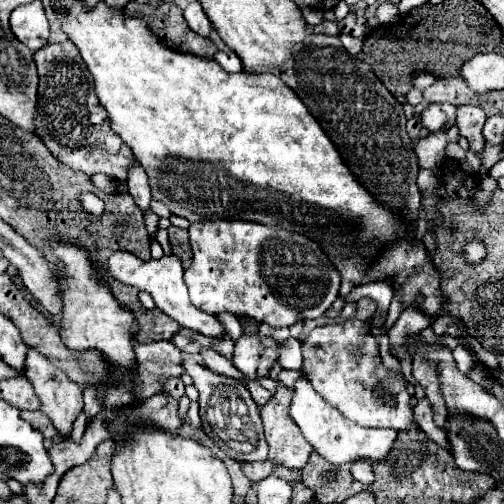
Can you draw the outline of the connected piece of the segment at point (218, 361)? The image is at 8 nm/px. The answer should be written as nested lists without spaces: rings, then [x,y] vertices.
[[[204,350],[204,352],[200,352],[200,356],[202,356],[204,364],[206,364],[210,370],[214,370],[214,372],[218,372],[218,374],[226,374],[226,376],[236,378],[236,380],[242,380],[242,378],[240,378],[240,370],[238,370],[230,360],[224,360],[224,356],[216,354],[214,350]]]

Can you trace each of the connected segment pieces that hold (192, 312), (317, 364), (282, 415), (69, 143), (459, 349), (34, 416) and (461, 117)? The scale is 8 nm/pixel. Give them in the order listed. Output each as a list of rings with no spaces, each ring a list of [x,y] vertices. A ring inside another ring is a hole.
[[[114,252],[110,258],[108,258],[108,264],[106,264],[108,272],[124,282],[124,284],[130,284],[138,290],[146,290],[152,294],[156,306],[168,314],[172,320],[176,320],[180,326],[192,330],[192,332],[198,332],[198,334],[204,334],[204,336],[210,336],[210,338],[224,338],[228,332],[224,328],[224,324],[208,314],[208,312],[200,312],[192,302],[190,302],[190,296],[188,296],[188,288],[182,280],[182,262],[176,258],[176,256],[162,256],[160,260],[150,260],[150,262],[142,262],[138,260],[134,254],[130,252]]]
[[[350,318],[340,324],[328,324],[314,328],[302,342],[304,374],[314,390],[332,406],[336,406],[346,418],[354,418],[358,424],[374,424],[380,428],[406,430],[412,420],[412,408],[406,390],[406,376],[384,368],[380,358],[380,346],[370,334],[370,324]]]
[[[278,384],[278,392],[260,408],[264,434],[270,444],[268,458],[286,468],[304,468],[312,454],[312,446],[304,440],[300,428],[288,416],[292,390]]]
[[[66,40],[60,44],[48,44],[34,52],[36,56],[36,66],[38,66],[38,76],[40,76],[40,86],[38,86],[38,102],[36,102],[36,118],[34,118],[34,134],[44,140],[46,148],[66,166],[74,170],[82,170],[88,176],[94,174],[106,174],[112,180],[126,182],[128,180],[128,170],[136,164],[136,158],[128,144],[120,140],[116,132],[112,132],[108,124],[108,114],[106,108],[100,106],[100,100],[94,92],[94,78],[88,72],[78,48]]]
[[[460,344],[460,346],[456,346],[456,348],[452,350],[452,358],[454,358],[454,362],[456,362],[456,368],[466,374],[466,372],[472,368],[476,356],[474,356],[472,352],[468,352],[468,350]]]
[[[22,410],[22,412],[20,412],[20,418],[22,418],[22,420],[28,420],[28,422],[32,424],[32,428],[36,428],[36,430],[42,432],[44,438],[56,436],[56,430],[52,428],[52,422],[48,422],[48,416],[44,416],[40,410],[36,410],[36,412]]]
[[[458,106],[456,126],[460,134],[470,142],[472,152],[480,152],[484,148],[484,136],[482,136],[484,122],[486,122],[486,114],[480,106]]]

